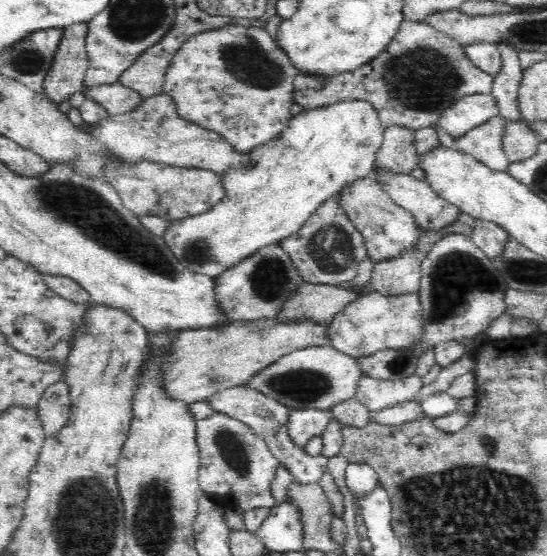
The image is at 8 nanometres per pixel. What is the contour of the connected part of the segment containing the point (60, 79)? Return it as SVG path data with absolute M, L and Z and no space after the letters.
M83 23L65 27L51 68L42 80L42 92L49 103L59 106L72 94L83 90L88 69L85 43L87 25Z

